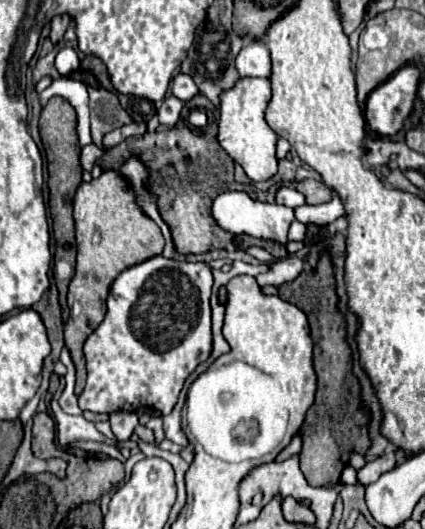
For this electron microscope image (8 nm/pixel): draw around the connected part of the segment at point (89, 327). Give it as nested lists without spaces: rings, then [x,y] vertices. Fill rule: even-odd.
[[[114,170],[102,172],[98,178],[78,186],[74,196],[74,222],[78,258],[74,278],[70,280],[70,294],[74,294],[74,298],[82,304],[82,314],[76,320],[66,322],[64,342],[76,366],[76,394],[80,396],[86,382],[86,360],[82,354],[82,346],[84,340],[104,320],[104,302],[110,284],[122,270],[162,254],[164,238],[160,234],[160,228],[136,206],[132,190]]]

